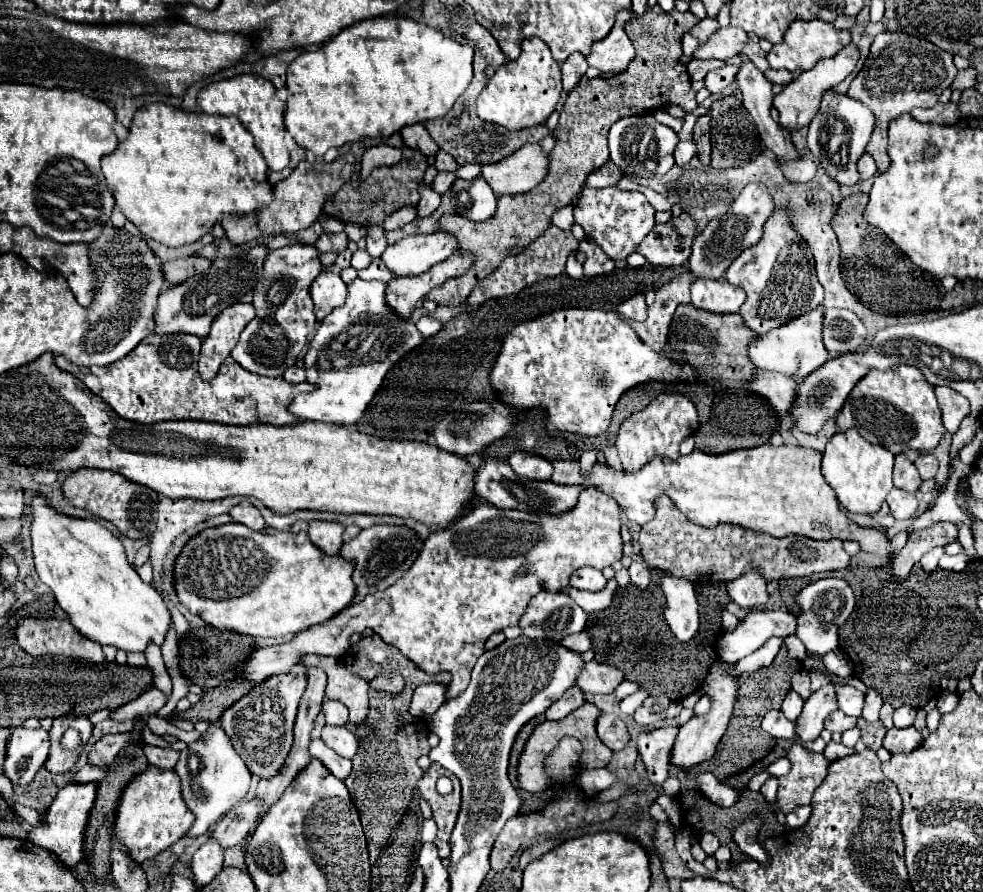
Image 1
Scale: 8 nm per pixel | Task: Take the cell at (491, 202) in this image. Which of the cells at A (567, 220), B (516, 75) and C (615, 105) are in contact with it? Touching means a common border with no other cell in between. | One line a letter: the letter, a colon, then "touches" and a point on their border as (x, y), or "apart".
A: apart
B: apart
C: touches (480, 221)

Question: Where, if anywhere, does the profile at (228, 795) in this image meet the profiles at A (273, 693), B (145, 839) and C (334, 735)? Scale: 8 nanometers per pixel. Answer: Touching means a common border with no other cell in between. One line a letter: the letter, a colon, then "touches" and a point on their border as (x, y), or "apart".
A: touches (234, 748)
B: touches (184, 800)
C: apart

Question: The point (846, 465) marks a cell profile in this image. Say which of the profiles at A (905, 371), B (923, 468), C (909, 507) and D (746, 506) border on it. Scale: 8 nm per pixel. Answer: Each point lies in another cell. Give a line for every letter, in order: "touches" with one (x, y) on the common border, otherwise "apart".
A: touches (867, 440)
B: apart
C: touches (887, 493)
D: touches (826, 480)

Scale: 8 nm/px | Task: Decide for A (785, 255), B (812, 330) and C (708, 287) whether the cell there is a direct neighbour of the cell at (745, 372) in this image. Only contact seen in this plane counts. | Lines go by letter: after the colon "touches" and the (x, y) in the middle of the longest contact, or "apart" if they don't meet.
A: touches (746, 324)
B: touches (749, 355)
C: touches (711, 311)

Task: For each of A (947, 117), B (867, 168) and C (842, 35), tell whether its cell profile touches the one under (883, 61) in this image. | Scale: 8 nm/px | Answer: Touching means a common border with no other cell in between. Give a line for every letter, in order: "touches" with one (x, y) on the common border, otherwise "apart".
A: touches (923, 107)
B: touches (873, 160)
C: apart

